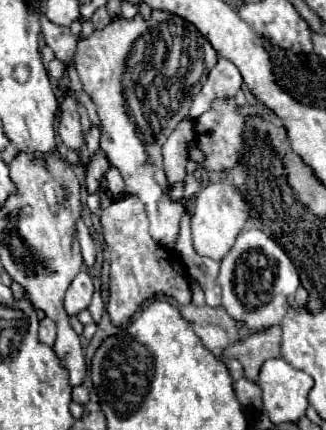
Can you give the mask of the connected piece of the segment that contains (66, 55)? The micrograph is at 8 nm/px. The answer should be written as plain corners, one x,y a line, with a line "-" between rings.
41,17
41,33
45,37
45,43
53,49
55,57
65,65
73,65
77,37
69,31
69,27
55,25
47,17

